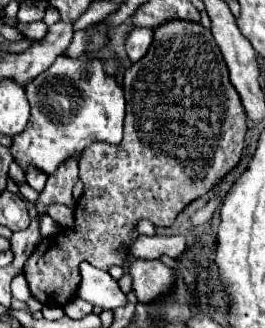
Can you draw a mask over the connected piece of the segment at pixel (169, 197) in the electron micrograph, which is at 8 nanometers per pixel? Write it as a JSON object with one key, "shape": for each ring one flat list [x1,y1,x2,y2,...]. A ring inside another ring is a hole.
{"shape":[[168,21,160,25,154,29,154,43,148,53,124,71,122,87,126,97,124,139,120,145,98,141,82,151,80,179,84,181,84,195,76,201,74,225,44,237,24,263,24,277,30,293,42,305,64,307,74,299,82,281,78,269,82,261,104,271,112,265,122,267,130,255,130,245,140,237,136,231,140,219,148,219,156,227,170,227,188,203,206,195,240,163,246,137,246,115,210,29,192,21]]}

